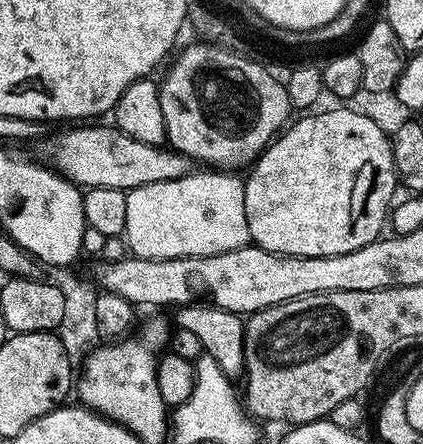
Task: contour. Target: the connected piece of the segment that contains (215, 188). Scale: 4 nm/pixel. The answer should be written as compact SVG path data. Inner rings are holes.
M228 171L189 172L187 177L173 181L150 183L127 190L126 227L123 240L128 240L129 254L142 259L170 259L171 257L205 257L241 249L249 244L248 224L244 210L244 181Z

